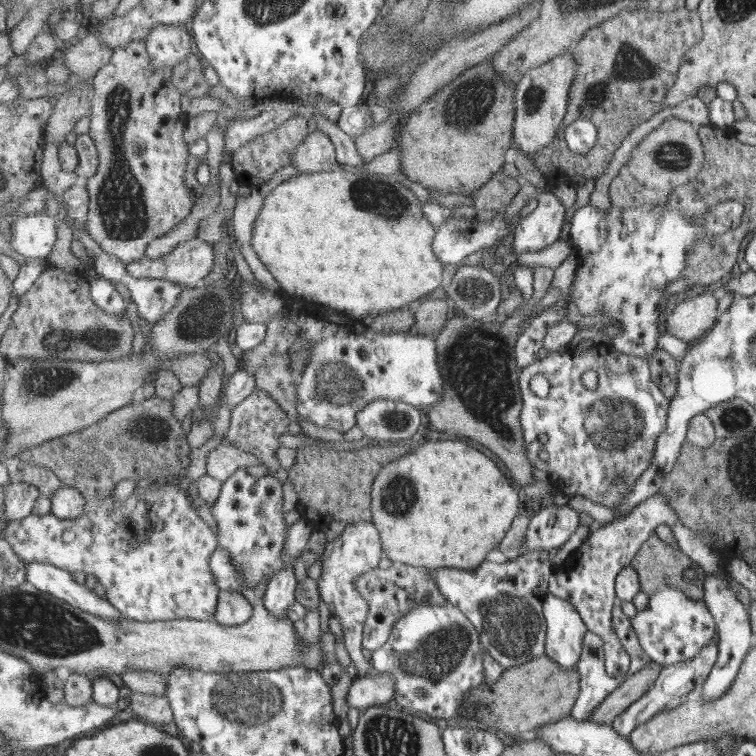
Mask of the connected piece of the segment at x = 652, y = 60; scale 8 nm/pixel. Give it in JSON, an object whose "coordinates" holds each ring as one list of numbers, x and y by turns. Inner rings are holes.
{"coordinates":[[637,8,626,9,619,16,616,16,597,28,588,32,584,39,577,42,572,48,576,60,580,62,580,69,576,73,576,82,572,85,570,93,569,111,567,118,560,127,558,138,554,143,542,149,537,157,531,160,535,166,545,175,552,176,556,172,562,174,583,174,574,176,570,184,585,182,592,178,599,178,610,166,610,161,616,150,622,146,624,138,629,136,632,130,644,122,648,122,653,114,664,109,662,106,668,88,676,83,679,74,681,60,688,49,692,49,698,40,704,38,703,18,700,13,694,10,681,8,679,12,660,13,648,12],[578,118,588,118,598,128,598,142,594,148,585,155,576,155,570,152,566,146,566,128,571,122,576,122]]}

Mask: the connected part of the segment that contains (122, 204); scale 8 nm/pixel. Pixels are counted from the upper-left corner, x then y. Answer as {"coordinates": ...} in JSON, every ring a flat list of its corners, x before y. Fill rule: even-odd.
{"coordinates":[[140,39,122,48,117,48,116,53,114,53,114,59,104,66,102,70,94,78,96,82,96,94,93,99,94,108,91,117,91,128,89,130,90,135,92,136,96,146,99,150,99,168,98,172,86,183,91,192,91,214,87,219,87,226,89,228,90,235,92,240,97,242,99,246,107,253,114,254,125,265,132,263,136,260,143,259,146,257,146,250,148,246,156,240,156,238,161,238,166,236,169,232,172,232,174,228,184,222,192,210,194,210,194,198,190,196,190,188,186,186,186,168,188,168,188,160,190,160,193,153,191,149,186,144,186,130,191,128,192,121,189,119,188,114,182,110,182,92,180,88,176,86,176,82,172,80,171,67,156,67,154,65,154,59,152,59,151,52,147,47,147,39]]}

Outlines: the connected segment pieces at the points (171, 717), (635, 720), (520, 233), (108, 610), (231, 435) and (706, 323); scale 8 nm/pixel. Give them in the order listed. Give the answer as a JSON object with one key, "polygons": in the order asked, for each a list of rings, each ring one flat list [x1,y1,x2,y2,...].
{"polygons":[[[132,691,130,706,134,712,146,717,148,722,166,727,169,722,175,721,175,712,170,699,166,696,142,694]],[[715,634,713,640,708,645,704,645,704,648,701,648,694,658,663,667,648,693,616,719,616,722,614,722,616,732,620,732,620,736,624,736,624,738,631,738,636,728,646,724,653,715,666,708,668,702,686,697,696,686,704,684,708,675,711,674,712,667,716,664,716,659,719,658,720,650,717,642,719,641,717,640,717,634]],[[548,190,539,197,538,207,516,226,515,255,544,250,560,240,566,226,566,206,558,194]],[[27,562,26,570,27,582,35,584,42,592,53,594,84,611,96,613,110,621,122,621,127,618,108,597,102,598,92,588,76,582,72,572,52,563,41,562]],[[256,388,247,400,233,409,231,427,226,434,226,440,246,452,252,452,264,463,270,473,282,470,282,460,278,458,278,450,282,448,282,436,288,434,292,426,292,419,288,416,288,412,272,394,260,388]],[[705,292,678,303,666,318,666,332,689,343,704,334,718,316,718,299,713,293]]]}

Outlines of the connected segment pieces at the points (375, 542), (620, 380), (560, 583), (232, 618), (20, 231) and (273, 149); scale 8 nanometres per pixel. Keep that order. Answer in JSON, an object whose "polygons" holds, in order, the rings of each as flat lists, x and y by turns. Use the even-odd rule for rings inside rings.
{"polygons":[[[374,522,350,523,340,537,326,544,322,555,323,572,319,581,319,590,325,604,329,608,334,608,342,622,345,644,353,659,353,670,356,676,364,677,376,672,372,662,366,660,363,644,366,623,368,623,368,613,370,613,370,602,356,588,356,579,360,579,362,575,380,566,380,562,382,562,382,542,380,529],[366,543,368,543,368,552,366,552]],[[610,342,596,344,589,352,576,352,573,349,559,354,552,351,545,359,523,370,521,388,524,400,521,422,532,464,549,473,558,493,569,498,583,496,608,508,619,506,644,472,648,471,648,467,652,466,656,441,667,428,668,402,671,401,653,382,649,358,623,354],[588,371,598,372,596,388,584,384,584,374],[537,374,546,376,551,383,551,393,547,398,540,398,530,390,530,382],[542,434,548,435,547,442,542,440],[542,450,550,454,548,461,540,458]],[[661,491,654,497,649,497,645,504,640,504,640,507,632,511,630,517,606,524,591,533,586,542,576,549,566,562,556,565,555,574,551,578,550,593,572,602,578,608,578,612,584,616,590,631,598,634,604,640,610,676,626,675,632,666,632,655,624,647,614,627,614,610,620,601,617,593,617,578,626,567,631,566,636,560,640,549,644,547,644,543,660,524,667,524,672,529,679,548,689,561,698,562,707,575,720,574,718,551,710,549,700,538,696,538,695,531,683,524,676,515,670,498]],[[224,590,220,595,218,611,216,618,224,626,242,626,246,624,254,614,252,601,242,592,232,592]],[[34,214,12,223,13,250,28,257,48,259,54,248,60,248,59,225,56,218]],[[304,115,292,116,288,120,266,134,260,135,254,140,250,140,244,148,232,154,232,164,234,172,237,174,237,180,242,184,249,184,252,187,260,187,264,183,269,183,282,167,290,166,298,147,304,144,304,141,311,134,308,126,308,117]]]}

